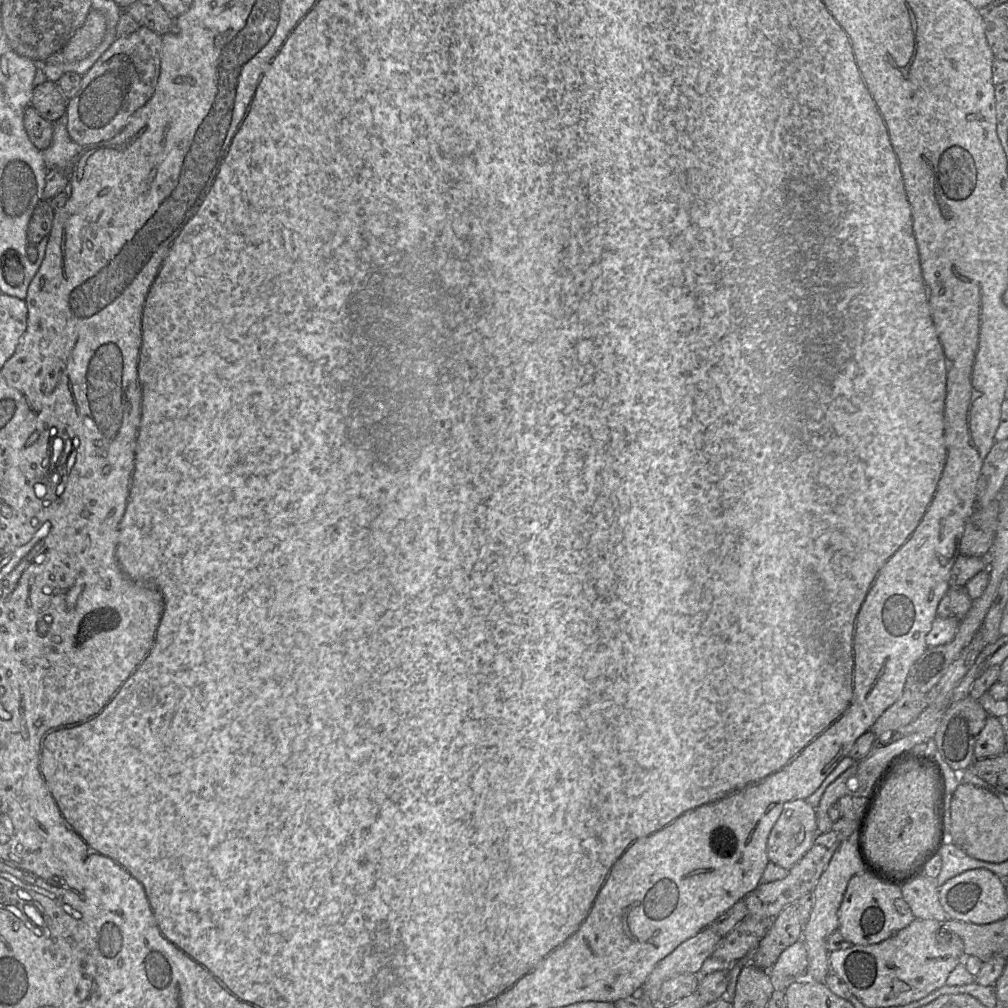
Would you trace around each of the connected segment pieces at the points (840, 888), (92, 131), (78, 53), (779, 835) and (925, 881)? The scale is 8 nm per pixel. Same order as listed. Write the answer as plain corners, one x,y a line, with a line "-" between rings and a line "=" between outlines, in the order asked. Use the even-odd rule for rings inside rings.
850,840
840,844
831,857
829,864
815,888
813,889
813,908
810,918
806,925
802,925
802,941
805,943
808,955
808,967
805,978
809,981
824,983
827,976
831,973
829,965
829,951
827,940
829,936
839,927
838,910
843,901
849,881
862,870
861,861
855,851
854,845
=
145,26
128,35
118,37
82,76
77,94
67,101
67,131
70,138
81,147
109,140
126,125
134,112
153,95
161,72
162,36
=
91,9
83,26
60,51
48,57
44,64
71,63
86,58
101,43
105,32
105,16
102,12
=
805,800
785,803
768,836
769,862
790,870
810,850
818,834
815,808
=
920,875
904,884
901,889
915,919
932,919
940,923
950,919
939,901
935,879

